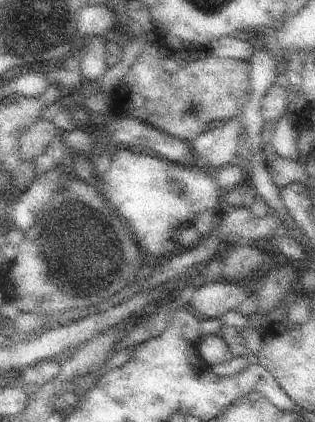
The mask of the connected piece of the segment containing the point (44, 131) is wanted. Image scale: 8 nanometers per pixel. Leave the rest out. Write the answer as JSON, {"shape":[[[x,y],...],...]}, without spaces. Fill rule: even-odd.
{"shape":[[[43,117],[35,121],[19,139],[19,157],[27,163],[37,161],[41,155],[47,153],[47,147],[53,143],[53,139],[59,135],[59,129],[55,123],[45,121]]]}

